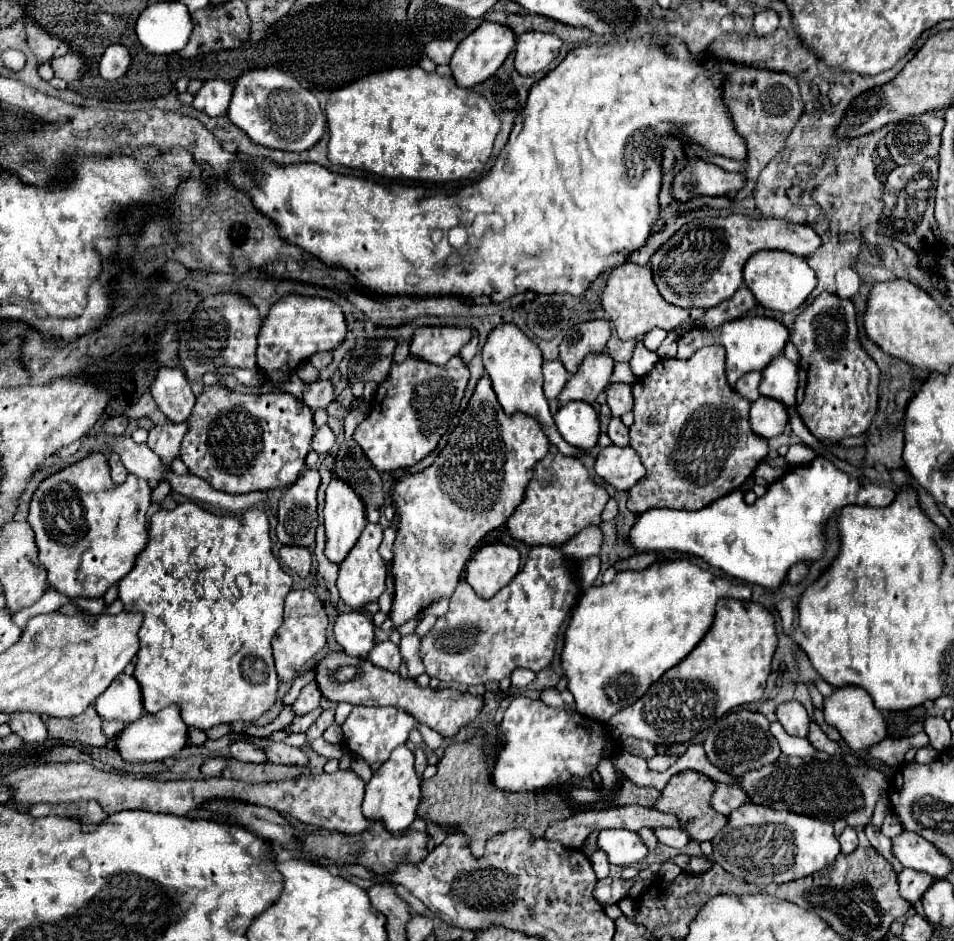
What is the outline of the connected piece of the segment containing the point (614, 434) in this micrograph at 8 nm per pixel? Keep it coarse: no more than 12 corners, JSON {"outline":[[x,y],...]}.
{"outline":[[610,419],[608,435],[614,445],[628,445],[628,427]]}

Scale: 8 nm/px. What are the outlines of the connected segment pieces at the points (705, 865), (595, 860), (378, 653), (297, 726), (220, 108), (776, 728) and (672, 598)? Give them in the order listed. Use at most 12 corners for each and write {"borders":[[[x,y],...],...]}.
{"borders":[[[692,857],[686,867],[691,874],[708,871],[712,862],[705,857]],[[604,851],[590,857],[598,879],[608,877],[608,857]],[[392,641],[376,643],[370,663],[398,671],[400,649]],[[319,707],[306,715],[296,716],[287,733],[305,733],[323,710]],[[208,79],[192,107],[210,117],[226,115],[232,83]],[[772,721],[772,735],[784,755],[808,757],[818,751],[808,739],[796,739],[784,731],[780,721]],[[690,561],[584,589],[560,655],[606,723],[706,635],[720,597]]]}

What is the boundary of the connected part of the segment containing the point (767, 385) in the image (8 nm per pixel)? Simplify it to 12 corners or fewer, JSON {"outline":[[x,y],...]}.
{"outline":[[784,355],[762,371],[760,393],[790,407],[798,369]]}

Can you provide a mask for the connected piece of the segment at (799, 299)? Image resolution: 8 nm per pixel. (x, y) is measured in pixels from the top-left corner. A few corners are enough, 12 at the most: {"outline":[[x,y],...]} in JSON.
{"outline":[[758,251],[744,283],[758,303],[794,311],[816,287],[804,257]]}

